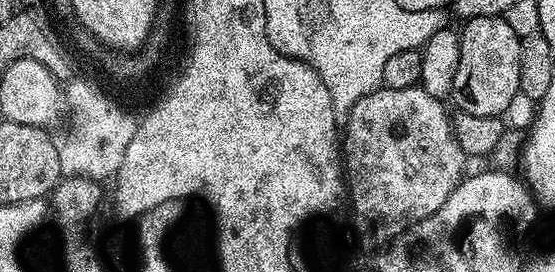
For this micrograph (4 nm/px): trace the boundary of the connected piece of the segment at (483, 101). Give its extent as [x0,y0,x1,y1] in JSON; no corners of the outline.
[450,16,523,116]

